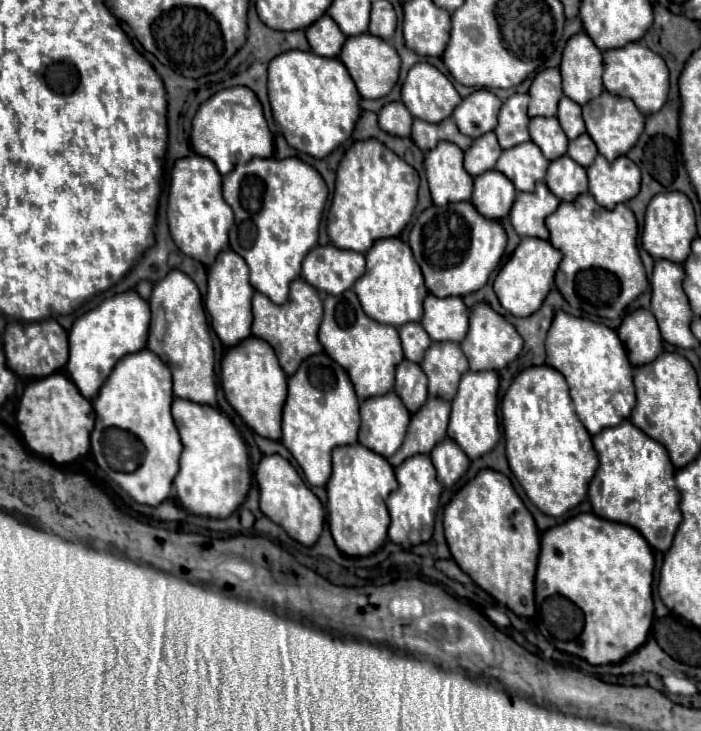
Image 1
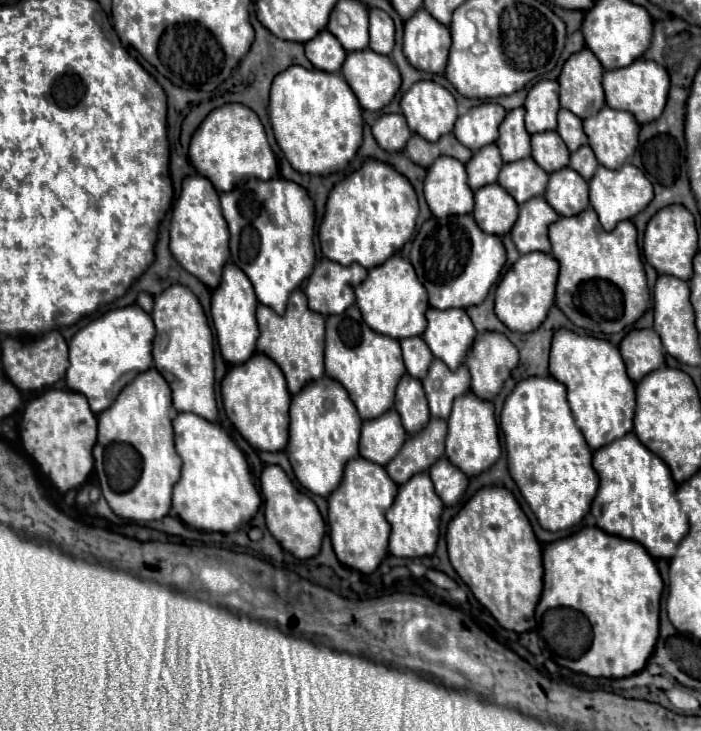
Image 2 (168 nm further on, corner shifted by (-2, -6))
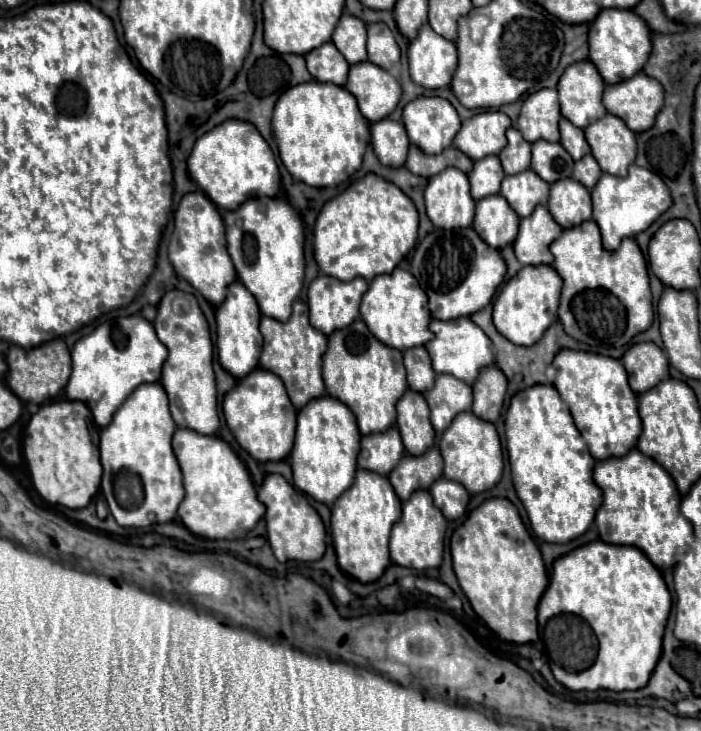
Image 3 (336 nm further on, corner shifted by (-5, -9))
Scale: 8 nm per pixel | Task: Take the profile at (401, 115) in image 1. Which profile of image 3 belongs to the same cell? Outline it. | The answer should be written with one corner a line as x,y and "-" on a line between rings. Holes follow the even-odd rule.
384,118
372,124
372,146
378,160
384,166
402,166
406,162
406,154
410,148
410,138
404,130
402,122
394,122

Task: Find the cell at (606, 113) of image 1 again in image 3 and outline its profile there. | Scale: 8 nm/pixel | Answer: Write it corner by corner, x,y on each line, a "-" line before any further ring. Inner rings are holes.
606,114
584,132
600,168
622,178
636,158
636,134
614,114

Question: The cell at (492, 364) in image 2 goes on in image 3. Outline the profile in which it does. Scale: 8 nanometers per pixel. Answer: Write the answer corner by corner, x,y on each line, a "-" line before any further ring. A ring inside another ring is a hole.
486,366
480,370
474,388
474,406
472,412
480,418
494,422
500,416
504,396
506,396
506,374
498,366

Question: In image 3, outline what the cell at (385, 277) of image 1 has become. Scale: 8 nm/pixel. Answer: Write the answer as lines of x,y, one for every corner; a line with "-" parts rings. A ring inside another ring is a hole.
396,268
392,274
376,276
366,294
362,296
360,314
368,326
368,330
386,346
396,350
406,350
412,346
422,346
432,338
428,330
430,310
428,310
428,296
420,288
418,280
404,268

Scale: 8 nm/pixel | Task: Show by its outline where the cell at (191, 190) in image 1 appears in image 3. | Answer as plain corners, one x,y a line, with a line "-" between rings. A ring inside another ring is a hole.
188,192
176,214
174,214
174,234
168,246
170,262
178,276
188,280
210,304
218,306
224,300
224,290
228,282
236,280
236,270
232,266
230,254
224,240
224,222
216,204
204,192

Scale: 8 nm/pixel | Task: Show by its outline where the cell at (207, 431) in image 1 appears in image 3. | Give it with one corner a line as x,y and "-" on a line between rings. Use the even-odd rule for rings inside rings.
178,428
172,440
174,454
184,476
186,496
178,506
180,522
196,536
210,540
236,540
248,534
264,516
264,504
256,498
252,478
242,460
232,452
230,444
220,436
198,434

